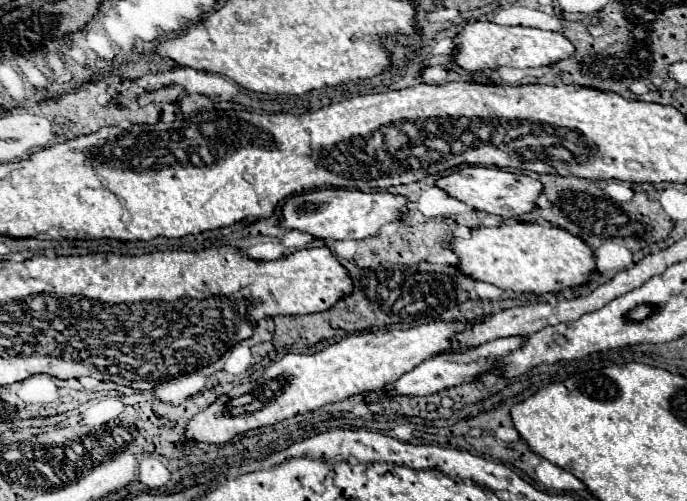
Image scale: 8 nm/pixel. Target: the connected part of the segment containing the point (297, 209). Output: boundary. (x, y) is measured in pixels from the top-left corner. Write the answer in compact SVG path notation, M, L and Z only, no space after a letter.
M326 188L288 198L282 208L280 226L286 230L310 234L318 240L362 240L374 236L382 224L396 222L404 206L406 198L394 194L364 194L360 190Z

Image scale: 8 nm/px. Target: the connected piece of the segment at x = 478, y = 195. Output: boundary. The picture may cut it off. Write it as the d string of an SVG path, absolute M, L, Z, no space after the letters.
M466 166L462 170L456 170L448 176L442 176L436 180L436 186L448 192L452 198L468 204L474 210L498 214L502 218L520 216L524 212L534 210L534 202L538 194L542 192L542 184L526 174L512 174L504 172L500 168L488 168L488 166Z

